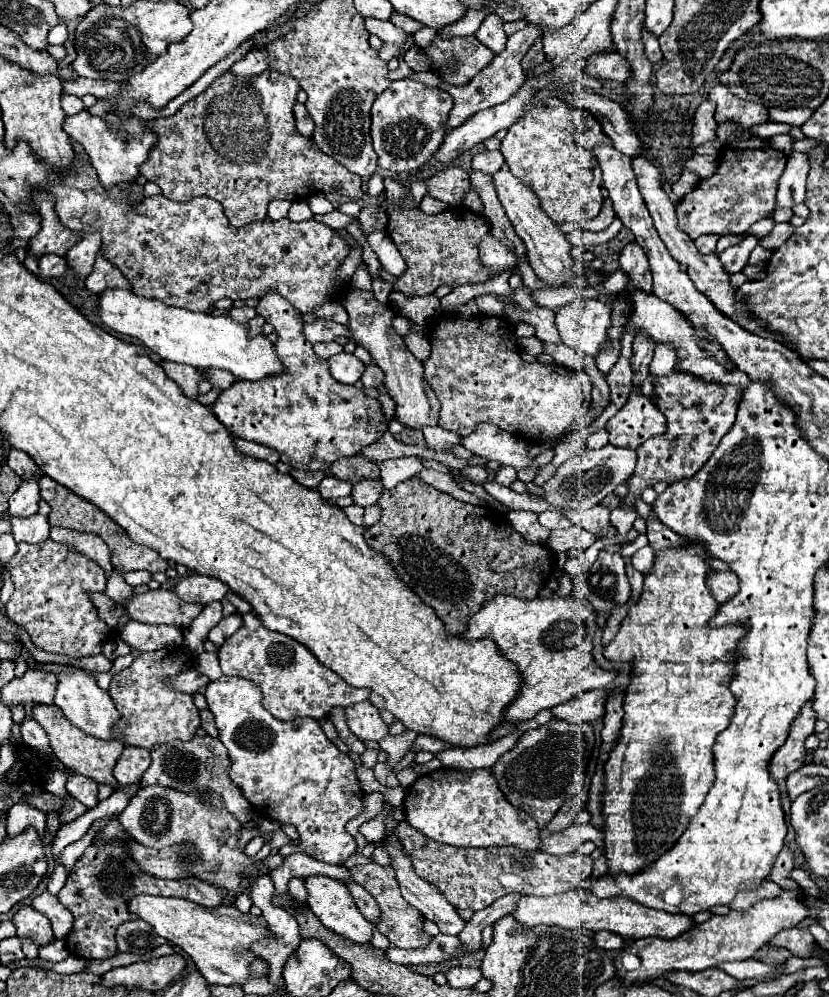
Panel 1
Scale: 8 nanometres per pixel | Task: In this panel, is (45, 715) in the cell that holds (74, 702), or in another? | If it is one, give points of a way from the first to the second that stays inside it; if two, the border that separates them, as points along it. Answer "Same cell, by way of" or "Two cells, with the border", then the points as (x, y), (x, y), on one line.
Two cells, with the border (54, 703), (55, 706), (58, 706), (63, 711), (69, 722), (85, 734), (90, 734), (101, 740), (111, 741), (118, 739)

